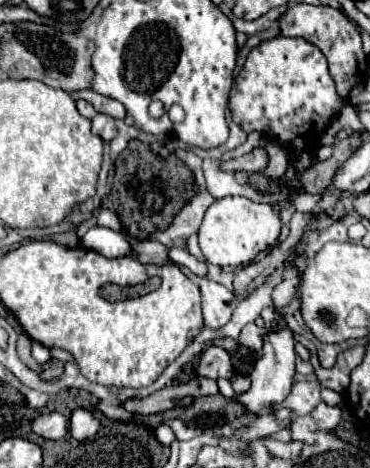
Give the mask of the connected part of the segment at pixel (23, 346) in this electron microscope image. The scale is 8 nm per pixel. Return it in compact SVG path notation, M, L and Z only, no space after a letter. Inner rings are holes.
M21 333L17 340L17 354L19 354L19 358L23 360L23 364L25 366L29 366L31 370L35 370L35 372L39 372L39 364L33 360L33 356L31 356L31 347L32 341L30 338L25 334Z

